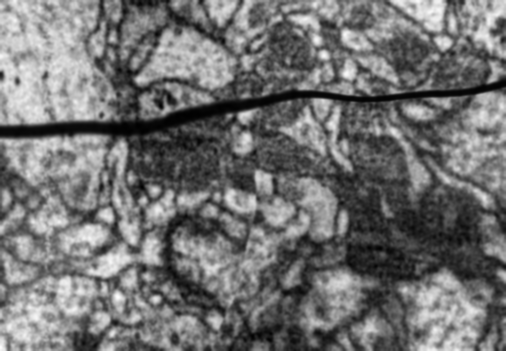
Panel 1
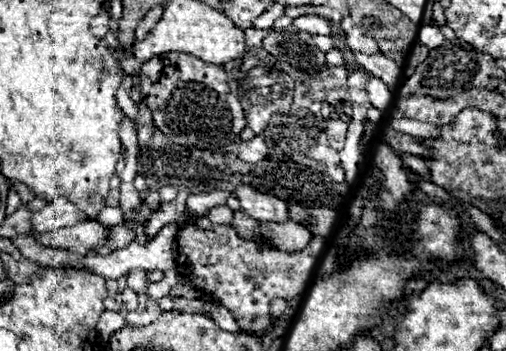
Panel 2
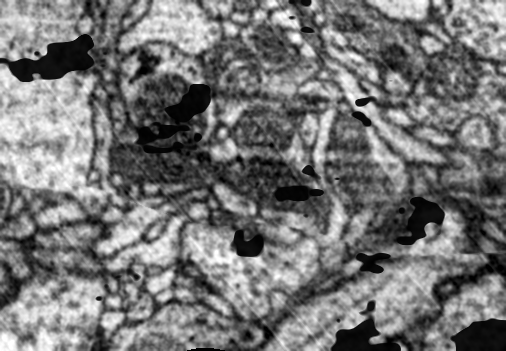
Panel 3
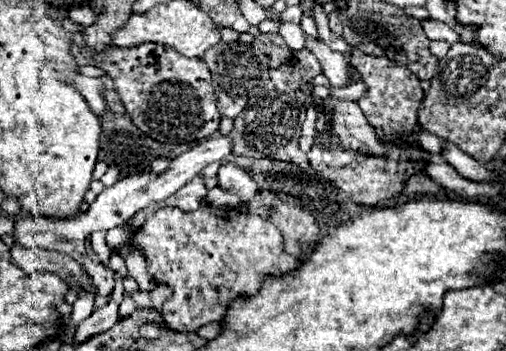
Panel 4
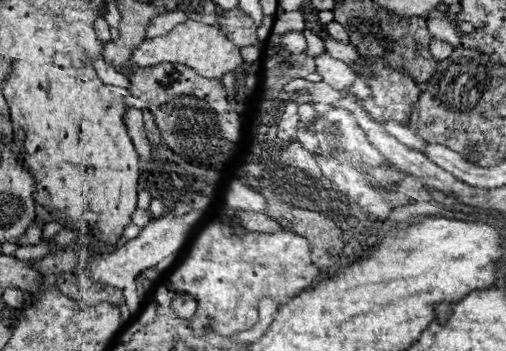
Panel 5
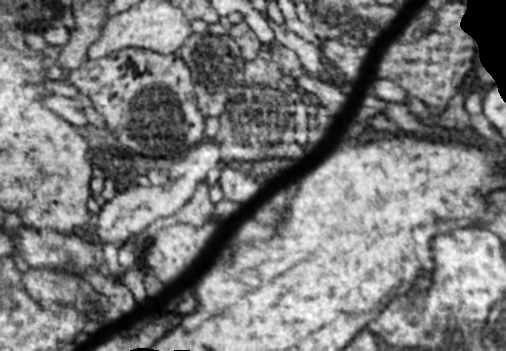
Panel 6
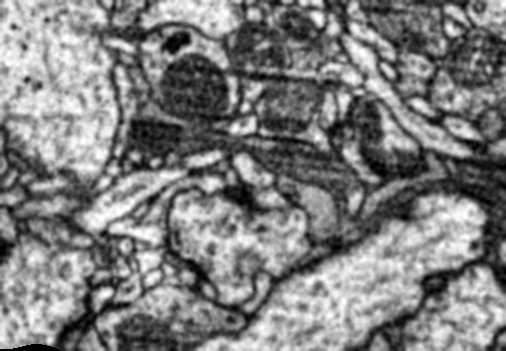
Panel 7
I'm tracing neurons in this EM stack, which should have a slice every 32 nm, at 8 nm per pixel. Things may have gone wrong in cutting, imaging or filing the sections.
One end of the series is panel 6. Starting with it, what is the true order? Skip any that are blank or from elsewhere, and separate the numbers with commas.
6, 4, 5, 7, 3, 2, 1

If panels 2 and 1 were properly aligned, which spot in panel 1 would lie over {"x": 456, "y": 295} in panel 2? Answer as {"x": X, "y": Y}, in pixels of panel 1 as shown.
{"x": 466, "y": 280}

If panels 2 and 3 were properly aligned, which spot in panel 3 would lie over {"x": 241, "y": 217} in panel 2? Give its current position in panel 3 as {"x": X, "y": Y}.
{"x": 219, "y": 215}

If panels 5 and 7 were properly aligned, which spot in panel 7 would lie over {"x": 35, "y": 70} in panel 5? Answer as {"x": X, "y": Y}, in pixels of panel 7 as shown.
{"x": 17, "y": 31}

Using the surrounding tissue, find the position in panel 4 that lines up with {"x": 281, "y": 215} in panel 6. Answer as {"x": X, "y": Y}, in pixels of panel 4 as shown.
{"x": 306, "y": 248}

